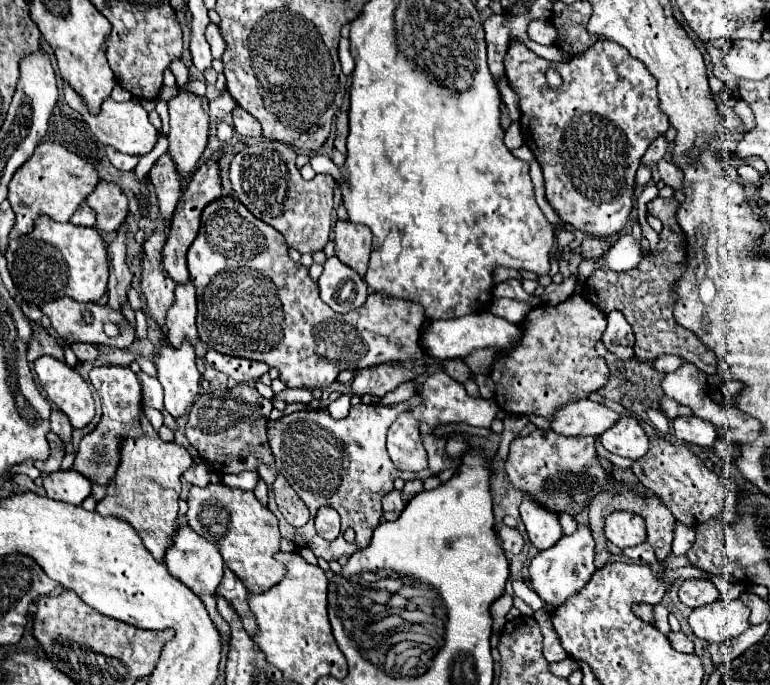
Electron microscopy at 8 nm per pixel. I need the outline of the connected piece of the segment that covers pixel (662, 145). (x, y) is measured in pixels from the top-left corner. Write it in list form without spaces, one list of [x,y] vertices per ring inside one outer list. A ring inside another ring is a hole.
[[[664,137],[654,139],[652,145],[648,147],[648,151],[646,151],[644,157],[642,157],[642,165],[646,165],[646,167],[654,167],[654,165],[664,157],[666,149],[668,149],[668,141],[666,141]]]

